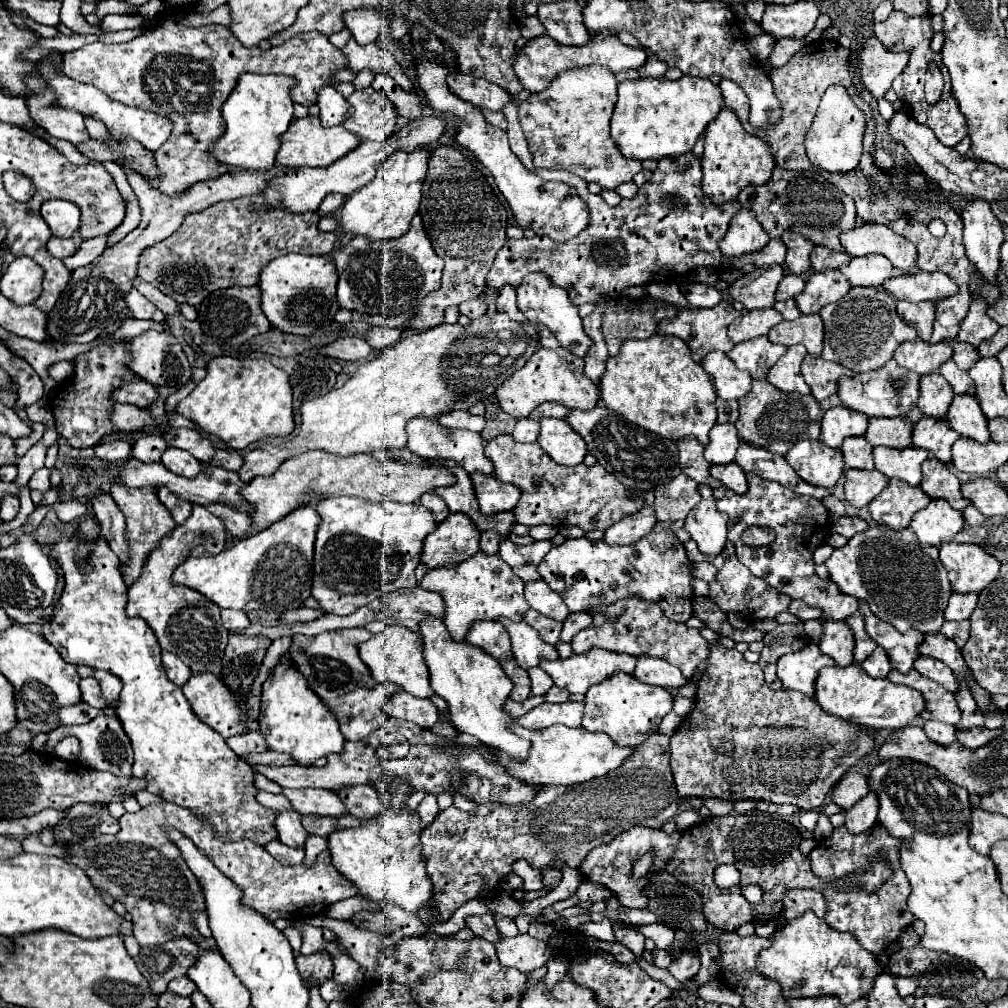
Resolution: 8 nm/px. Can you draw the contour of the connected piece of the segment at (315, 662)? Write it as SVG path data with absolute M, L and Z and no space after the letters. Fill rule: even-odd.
M347 628L335 632L323 632L317 636L293 636L291 638L291 660L297 670L307 678L311 690L329 706L333 716L339 720L345 740L363 740L385 722L383 704L387 700L387 684L373 680L369 668L359 658L359 644L369 640L373 634L365 628Z

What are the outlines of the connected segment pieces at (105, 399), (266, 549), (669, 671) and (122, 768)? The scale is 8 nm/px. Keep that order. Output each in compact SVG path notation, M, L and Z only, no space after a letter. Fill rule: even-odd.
M99 340L89 352L79 354L75 362L73 380L55 386L51 398L47 398L47 408L53 412L57 422L57 432L63 436L73 448L89 448L97 446L103 436L115 432L111 424L113 398L111 394L125 384L125 380L137 378L135 372L129 370L129 340Z
M301 506L281 518L279 522L271 524L267 530L259 532L257 536L249 536L237 540L229 548L225 548L217 556L205 556L203 548L191 552L189 560L185 560L173 574L173 584L181 584L201 592L205 598L215 602L219 608L235 608L235 610L267 610L267 612L285 612L297 610L303 602L311 596L313 584L313 544L317 532L319 516L313 506Z
M637 656L637 666L633 676L645 684L663 686L671 690L677 690L683 684L687 684L687 678L679 672L679 668L661 658L651 658L651 656Z
M103 712L93 718L91 722L81 725L61 725L57 729L47 733L48 741L45 745L45 751L52 753L56 743L60 741L60 733L67 733L67 736L77 736L81 740L81 764L93 768L93 770L107 770L115 776L131 776L131 766L133 766L133 750L129 744L127 734L121 728L121 722L117 716L105 716Z

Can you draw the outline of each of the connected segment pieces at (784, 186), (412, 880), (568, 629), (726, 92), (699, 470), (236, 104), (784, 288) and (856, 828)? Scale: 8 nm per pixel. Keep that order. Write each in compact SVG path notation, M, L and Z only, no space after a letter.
M775 168L769 182L761 186L747 186L739 192L737 202L757 214L757 220L771 238L781 238L781 232L793 228L813 244L827 248L841 248L839 234L855 228L857 214L853 198L825 180L817 168L811 170L783 170Z
M385 776L375 784L379 794L389 796L383 812L371 820L361 820L361 826L357 828L335 830L327 836L331 864L357 886L361 896L379 904L395 904L417 914L417 908L433 908L433 886L427 878L423 846L419 840L419 814L417 810L409 810L405 804L413 794L413 788L397 780L383 780L391 778Z
M577 614L577 616L567 616L563 622L563 632L561 632L561 640L563 642L571 642L571 638L581 632L583 628L589 628L593 624L591 614Z
M721 80L719 88L721 88L721 92L723 92L725 106L733 108L735 114L739 116L743 128L745 128L749 134L753 134L753 132L751 132L753 126L749 124L749 100L747 100L747 94L745 94L737 84L733 84L731 80Z
M687 436L683 440L687 440L687 442L681 442L681 446L679 446L681 448L681 460L679 460L681 470L689 478L693 478L697 484L709 484L711 488L719 488L721 484L717 480L713 480L709 474L711 464L703 458L703 446L697 442L697 438Z
M241 74L229 100L223 104L223 119L227 132L213 146L213 156L235 170L269 170L275 166L279 136L293 120L291 86L297 82L285 74Z
M787 274L781 282L779 282L779 288L777 288L777 294L775 298L777 300L789 300L789 298L795 298L801 290L803 290L805 282L801 276L795 276L795 274Z
M869 792L865 798L859 800L853 808L845 812L845 826L853 834L861 834L877 822L877 812L879 812L879 798L875 792Z

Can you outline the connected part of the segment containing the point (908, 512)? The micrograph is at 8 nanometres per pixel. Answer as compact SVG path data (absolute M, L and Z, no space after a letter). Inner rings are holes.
M889 480L889 486L869 504L869 512L877 524L901 530L929 502L931 498L921 488L913 488L903 480Z

